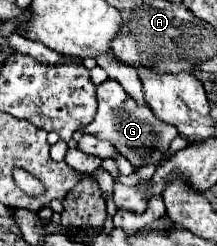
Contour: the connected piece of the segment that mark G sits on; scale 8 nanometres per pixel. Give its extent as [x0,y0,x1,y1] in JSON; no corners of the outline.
[81,80,179,168]

